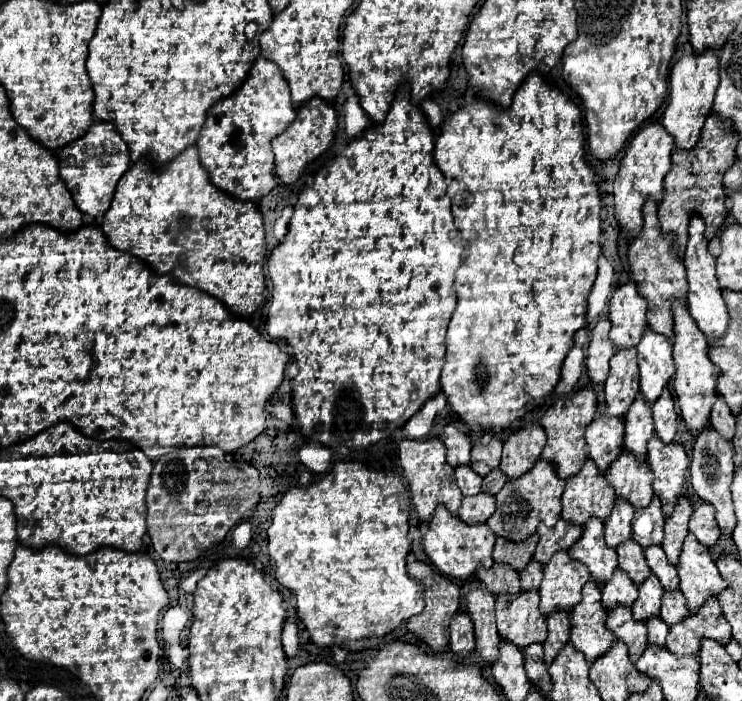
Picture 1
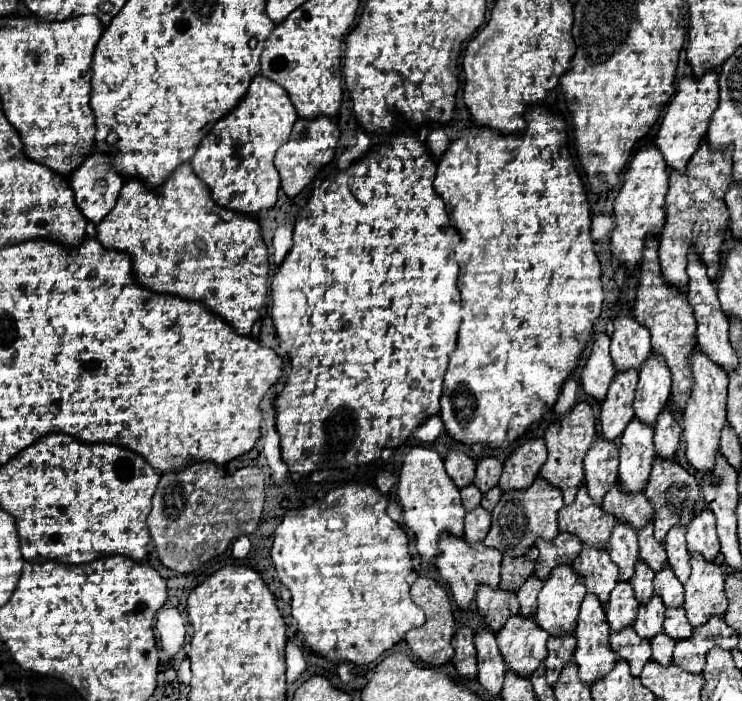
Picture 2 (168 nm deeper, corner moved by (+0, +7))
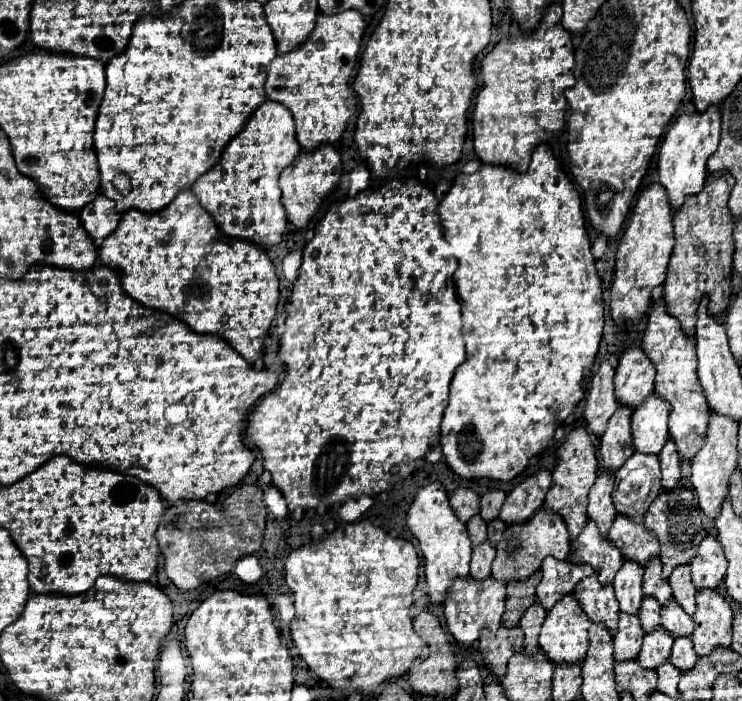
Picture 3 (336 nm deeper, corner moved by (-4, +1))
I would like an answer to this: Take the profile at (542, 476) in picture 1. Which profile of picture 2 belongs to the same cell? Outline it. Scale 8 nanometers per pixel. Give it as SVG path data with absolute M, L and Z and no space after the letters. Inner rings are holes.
M536 477L536 481L528 489L508 491L508 495L500 497L496 507L492 509L492 527L484 539L488 547L498 549L502 555L518 557L524 555L538 537L554 539L558 535L556 513L564 505L562 491L556 491L554 485L546 483L546 479Z

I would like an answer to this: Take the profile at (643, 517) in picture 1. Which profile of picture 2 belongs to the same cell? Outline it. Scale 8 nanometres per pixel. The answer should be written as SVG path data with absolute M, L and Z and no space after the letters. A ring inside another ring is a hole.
M652 521L646 523L640 531L638 531L638 543L640 543L640 557L654 569L662 569L666 563L666 549L664 545L654 539L654 525Z

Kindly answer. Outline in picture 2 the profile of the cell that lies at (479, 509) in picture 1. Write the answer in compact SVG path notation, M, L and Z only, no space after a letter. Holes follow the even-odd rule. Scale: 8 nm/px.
M482 505L476 507L474 511L466 511L464 517L464 535L470 543L482 541L490 529L490 511L484 509Z

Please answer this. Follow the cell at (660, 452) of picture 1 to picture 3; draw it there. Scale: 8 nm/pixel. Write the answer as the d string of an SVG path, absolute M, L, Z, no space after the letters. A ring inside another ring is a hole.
M674 489L674 491L662 491L656 501L650 505L646 519L646 529L650 529L658 541L660 541L660 561L662 561L662 575L670 577L672 569L678 565L688 565L690 559L694 559L694 553L698 553L698 541L706 535L704 529L704 515L698 509L696 493L690 489Z

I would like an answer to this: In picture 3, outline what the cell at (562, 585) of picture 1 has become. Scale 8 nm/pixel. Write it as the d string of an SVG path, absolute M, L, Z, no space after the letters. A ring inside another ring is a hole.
M566 595L546 615L538 639L540 649L554 665L582 663L588 651L588 629L590 621L582 613L578 601Z

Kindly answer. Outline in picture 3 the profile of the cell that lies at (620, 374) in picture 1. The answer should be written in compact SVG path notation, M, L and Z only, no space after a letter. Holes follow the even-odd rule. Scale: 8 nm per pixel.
M620 405L618 411L610 417L608 429L600 439L600 457L604 469L612 469L612 471L620 469L622 463L630 459L630 453L634 453L630 417L632 417L632 409L624 405Z

